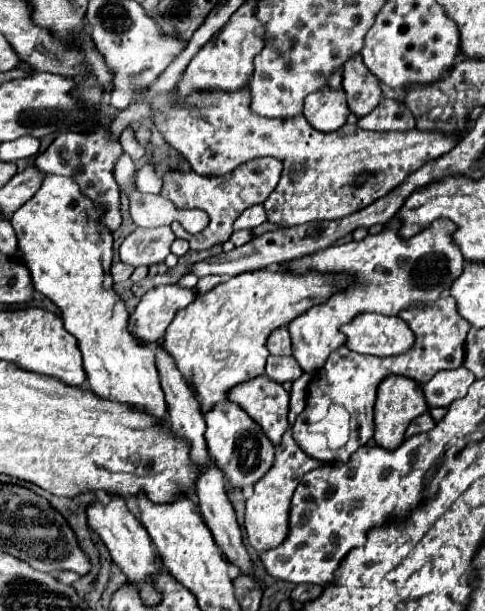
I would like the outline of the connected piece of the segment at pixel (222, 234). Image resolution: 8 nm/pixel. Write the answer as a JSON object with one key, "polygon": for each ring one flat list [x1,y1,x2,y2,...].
{"polygon":[[258,157,252,159,244,165,240,165,238,169,234,169,230,175,224,177,202,177,194,171,176,171,176,173,168,173,164,175,164,185,160,195,170,199,178,209,202,209,208,213,210,223,204,231,190,235,178,221,174,221,170,227,176,233,176,237,182,237,190,243,190,249,200,251,200,249,208,249,214,243,224,243,230,239,232,235,232,223,240,217,240,213,256,203,264,203,266,197,274,191,278,179,282,173,282,163,274,157]]}

